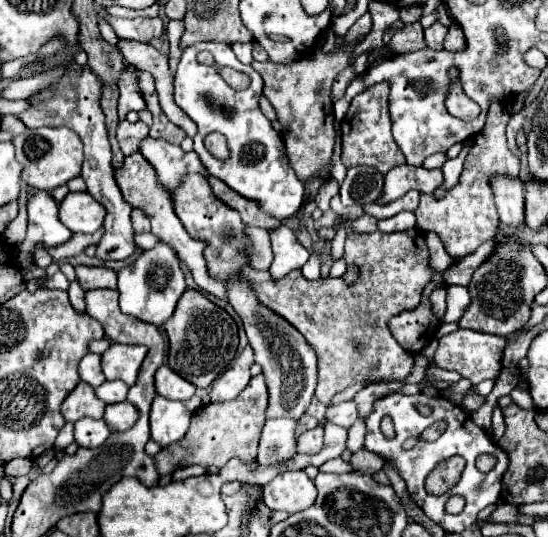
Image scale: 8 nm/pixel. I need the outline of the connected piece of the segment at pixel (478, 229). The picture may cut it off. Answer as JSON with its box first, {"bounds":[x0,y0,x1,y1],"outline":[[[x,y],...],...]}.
{"bounds":[415,102,521,257],"outline":[[[491,102],[485,128],[481,130],[481,134],[477,134],[475,144],[469,150],[457,186],[447,190],[445,198],[439,200],[433,194],[421,194],[419,208],[415,210],[417,228],[421,228],[423,232],[427,230],[437,232],[445,244],[447,254],[451,257],[465,257],[475,252],[479,244],[495,236],[495,228],[499,226],[499,216],[487,178],[489,174],[517,176],[521,168],[519,158],[507,150],[507,140],[505,140],[507,120],[509,120],[509,112],[503,108],[503,104]]]}

